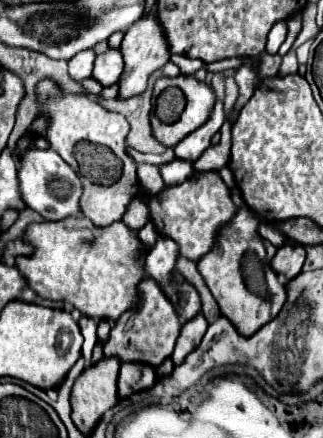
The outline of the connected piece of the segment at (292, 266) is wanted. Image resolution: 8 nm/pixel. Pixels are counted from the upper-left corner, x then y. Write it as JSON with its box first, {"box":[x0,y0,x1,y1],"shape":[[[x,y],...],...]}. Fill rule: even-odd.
{"box":[270,244,306,280],"shape":[[[284,244],[278,248],[270,266],[276,274],[282,274],[286,280],[292,280],[300,274],[306,258],[306,250],[300,244]]]}

